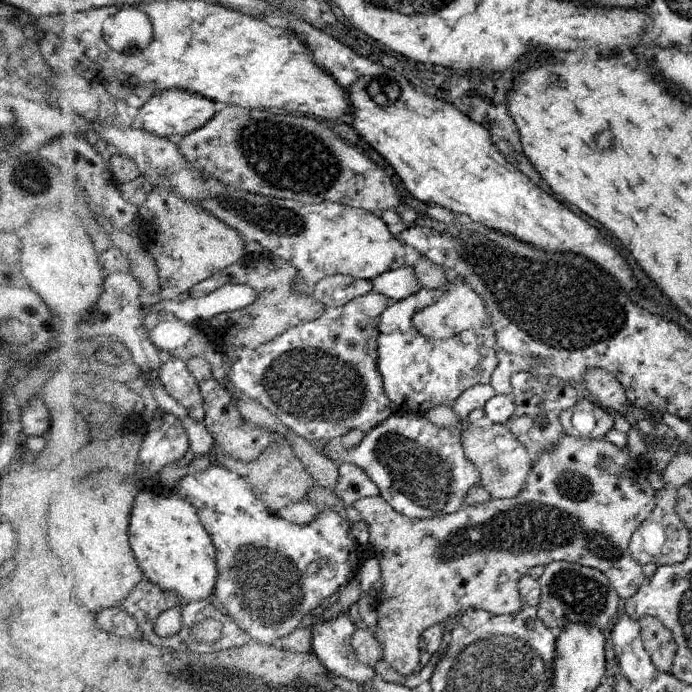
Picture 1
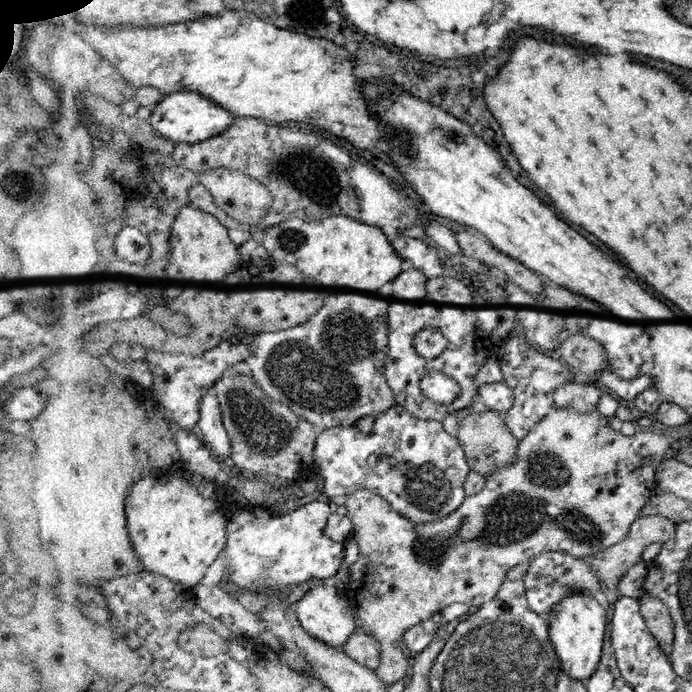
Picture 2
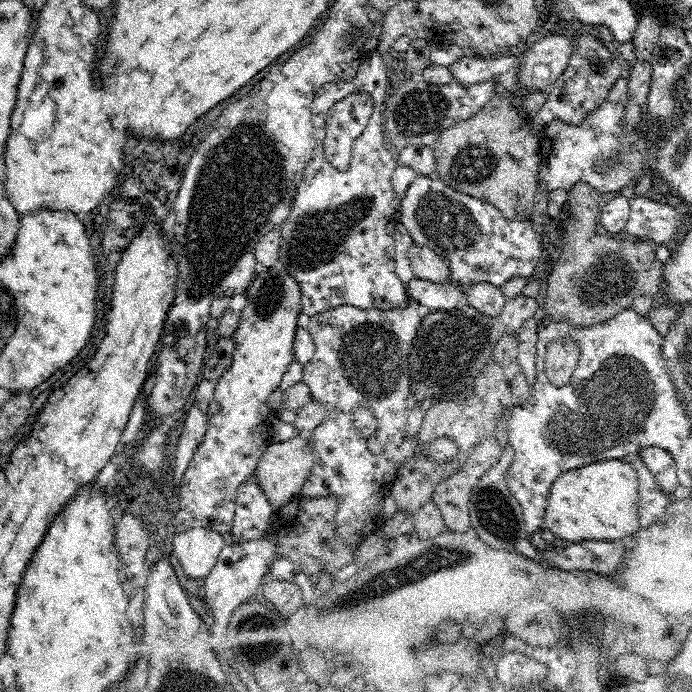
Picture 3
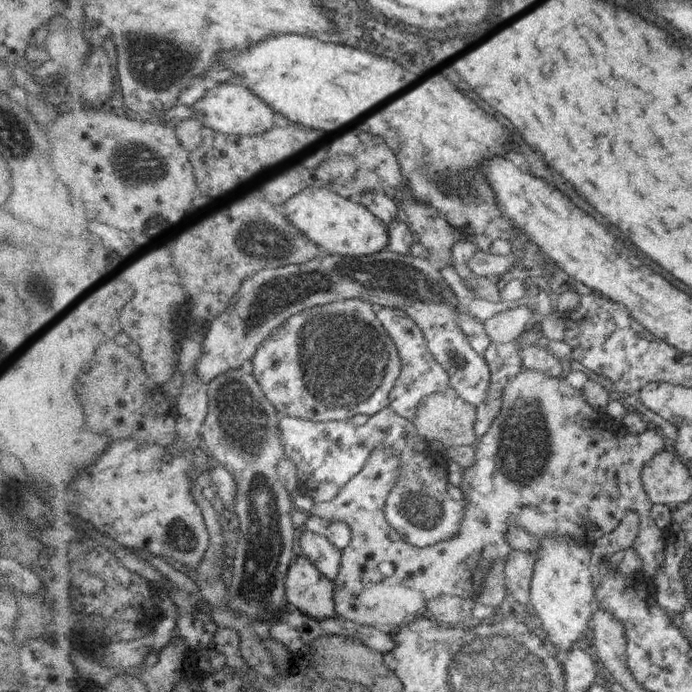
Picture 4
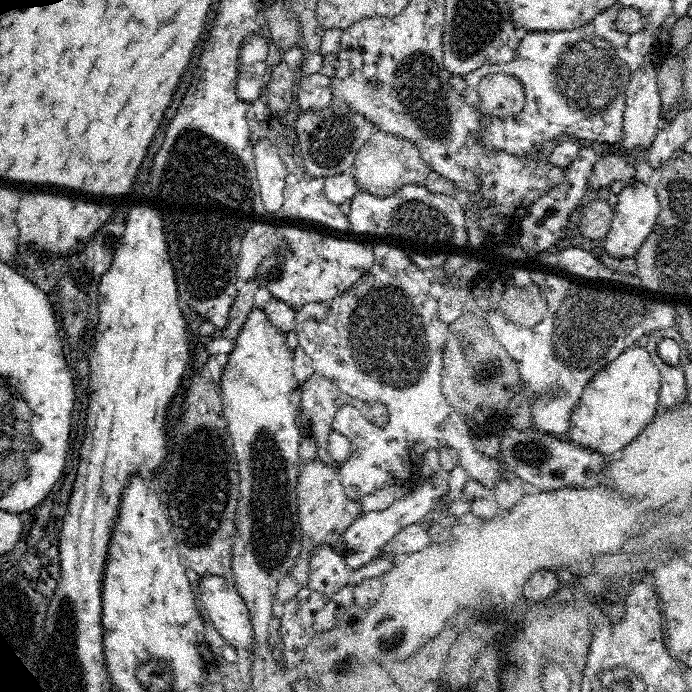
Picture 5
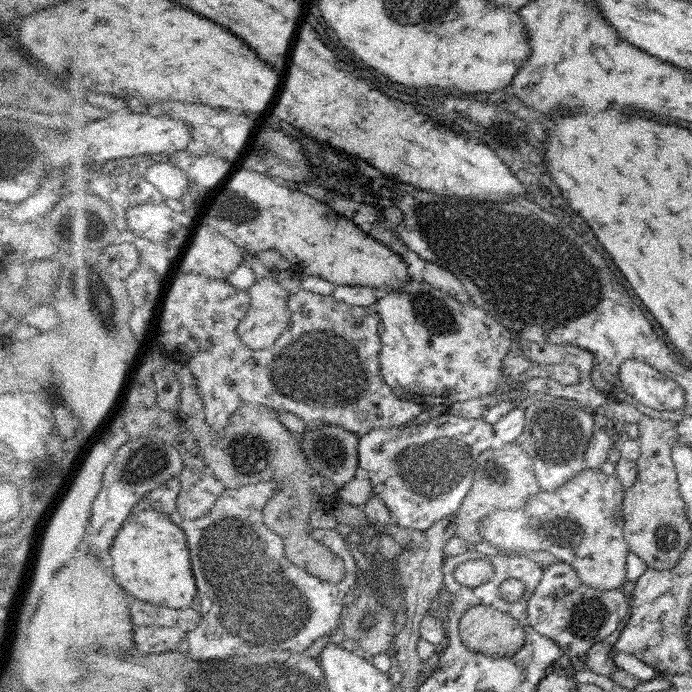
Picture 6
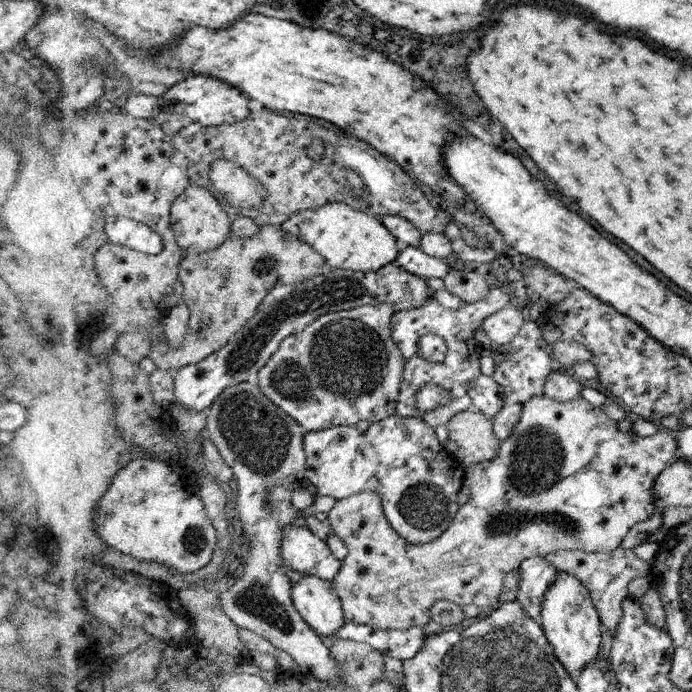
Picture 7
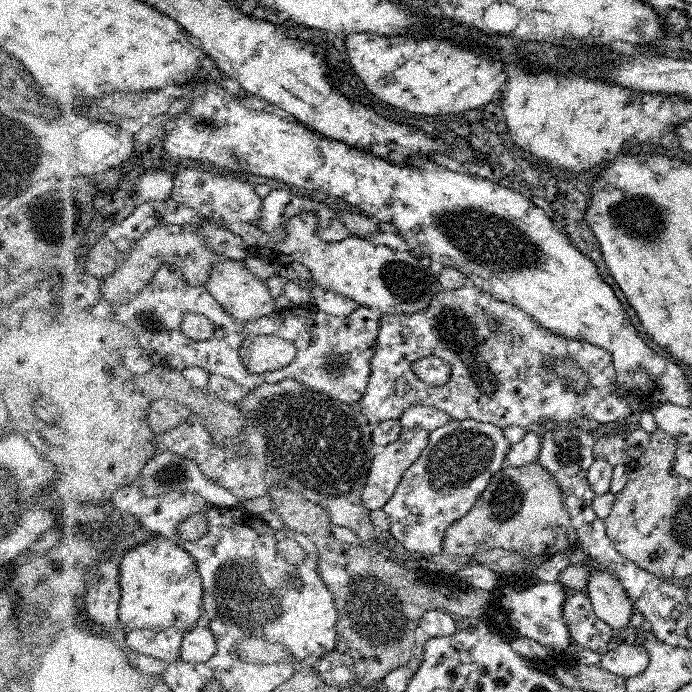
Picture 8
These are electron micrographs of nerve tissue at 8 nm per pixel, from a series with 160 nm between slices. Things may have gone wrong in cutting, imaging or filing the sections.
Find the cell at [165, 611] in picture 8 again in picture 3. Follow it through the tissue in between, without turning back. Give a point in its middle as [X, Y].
[591, 500]

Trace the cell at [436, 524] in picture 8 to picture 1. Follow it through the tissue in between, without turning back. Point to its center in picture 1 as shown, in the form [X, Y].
[421, 469]

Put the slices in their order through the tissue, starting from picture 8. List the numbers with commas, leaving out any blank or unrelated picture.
8, 3, 6, 5, 1, 2, 7, 4

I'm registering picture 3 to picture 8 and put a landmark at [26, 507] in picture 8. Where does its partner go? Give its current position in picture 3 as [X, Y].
[543, 645]

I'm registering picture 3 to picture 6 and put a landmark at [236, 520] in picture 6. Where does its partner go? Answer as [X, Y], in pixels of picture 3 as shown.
[535, 424]

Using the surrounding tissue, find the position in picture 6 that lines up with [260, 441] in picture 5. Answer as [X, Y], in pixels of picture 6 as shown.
[273, 214]

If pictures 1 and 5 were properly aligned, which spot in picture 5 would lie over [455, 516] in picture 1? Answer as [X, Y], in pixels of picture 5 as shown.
[450, 192]

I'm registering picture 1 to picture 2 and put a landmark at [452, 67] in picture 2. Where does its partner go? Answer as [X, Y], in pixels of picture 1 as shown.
[452, 61]

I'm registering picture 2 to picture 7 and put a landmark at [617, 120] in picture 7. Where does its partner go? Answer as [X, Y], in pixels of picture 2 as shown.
[617, 129]

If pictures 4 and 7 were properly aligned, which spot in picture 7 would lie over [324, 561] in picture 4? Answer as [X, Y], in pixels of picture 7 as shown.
[327, 565]

